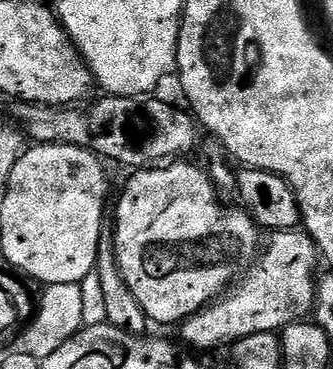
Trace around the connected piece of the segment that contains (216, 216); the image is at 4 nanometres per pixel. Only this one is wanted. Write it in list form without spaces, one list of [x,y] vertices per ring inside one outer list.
[[[171,162],[134,173],[123,188],[119,205],[114,205],[115,257],[121,274],[133,290],[133,298],[141,302],[148,321],[175,324],[187,320],[194,312],[207,307],[223,295],[244,270],[251,267],[260,251],[260,229],[251,215],[239,206],[228,206],[215,194],[211,179],[198,163]]]

